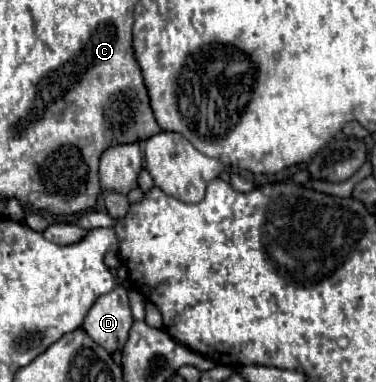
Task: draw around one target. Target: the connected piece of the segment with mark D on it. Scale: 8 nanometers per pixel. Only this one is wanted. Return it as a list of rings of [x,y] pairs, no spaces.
[[[123,286],[99,296],[83,322],[83,330],[109,354],[123,350],[131,326],[133,316]]]

